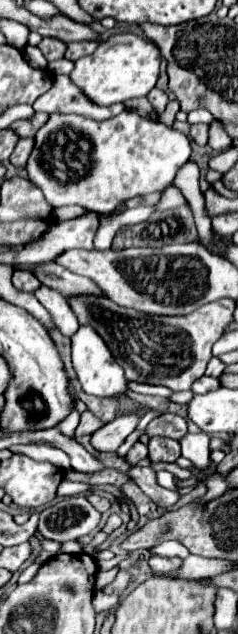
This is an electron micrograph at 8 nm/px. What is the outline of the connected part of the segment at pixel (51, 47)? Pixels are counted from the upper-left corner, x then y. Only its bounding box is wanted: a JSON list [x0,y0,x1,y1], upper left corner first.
[38,37,66,61]

